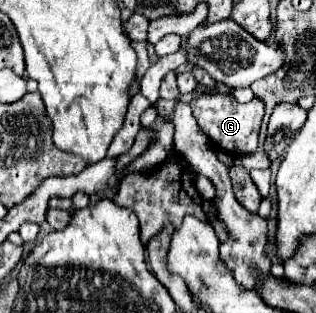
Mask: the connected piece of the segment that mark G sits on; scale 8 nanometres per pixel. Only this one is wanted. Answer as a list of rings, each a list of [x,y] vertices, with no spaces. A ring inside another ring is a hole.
[[[200,93],[200,95],[196,95],[196,99],[192,99],[190,107],[192,107],[192,115],[196,117],[202,133],[206,133],[208,139],[212,139],[214,145],[220,147],[222,151],[230,153],[232,157],[238,157],[238,155],[252,153],[256,149],[258,131],[260,131],[260,123],[262,123],[262,115],[264,115],[262,101],[252,99],[250,103],[240,105],[236,101],[230,101],[230,97],[226,97],[226,95]]]

